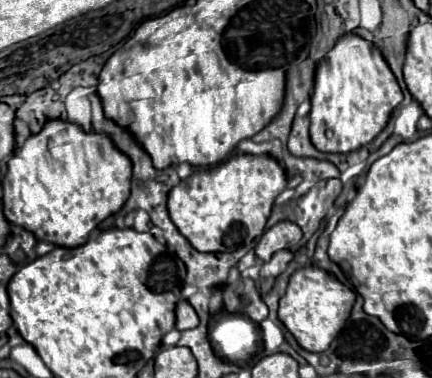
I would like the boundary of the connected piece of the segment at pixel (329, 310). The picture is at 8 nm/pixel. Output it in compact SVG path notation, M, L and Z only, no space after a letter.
M303 267L291 275L287 293L279 301L279 321L287 327L287 331L305 351L323 353L343 329L351 313L353 301L355 293L343 283L339 283L335 277L317 267Z

